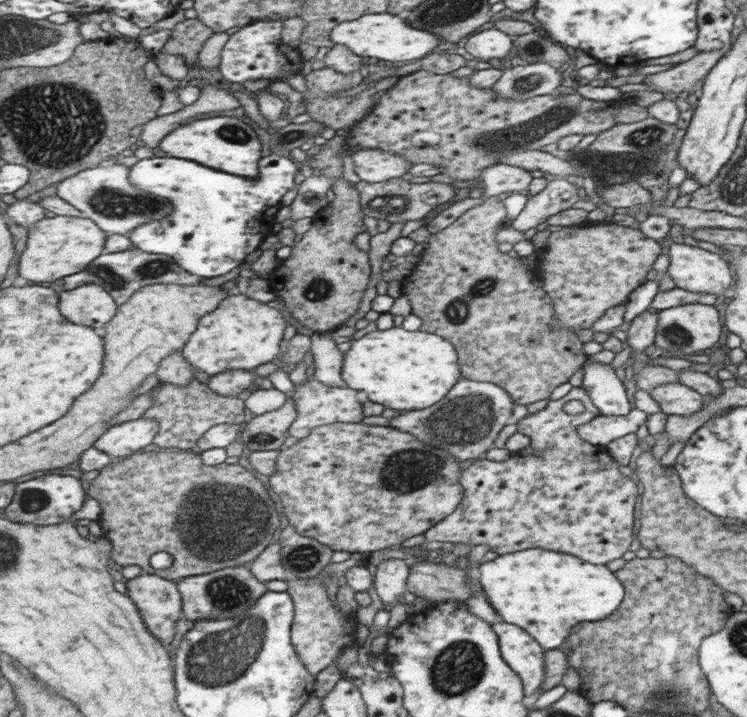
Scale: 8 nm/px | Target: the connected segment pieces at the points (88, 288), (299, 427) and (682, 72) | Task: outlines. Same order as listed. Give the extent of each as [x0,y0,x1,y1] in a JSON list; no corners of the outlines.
[[59,284,120,328],[287,378,361,439],[640,49,725,94]]

